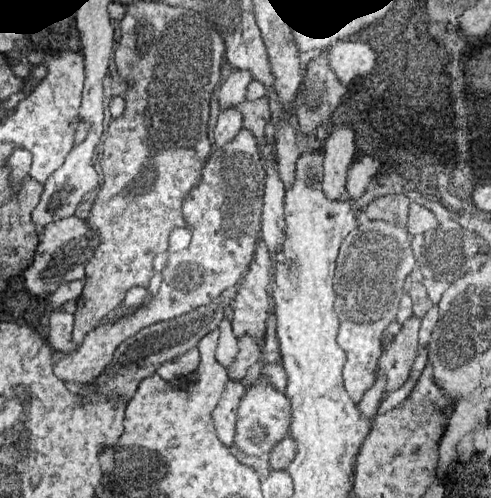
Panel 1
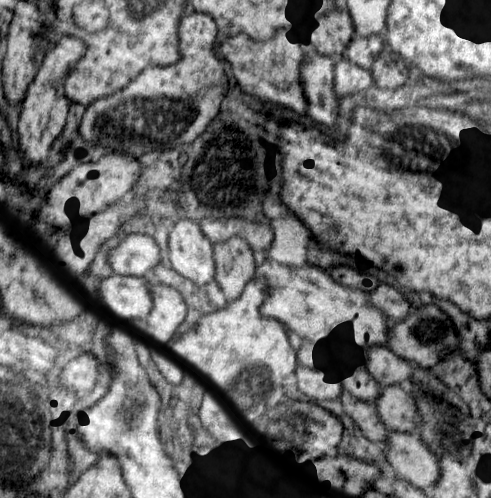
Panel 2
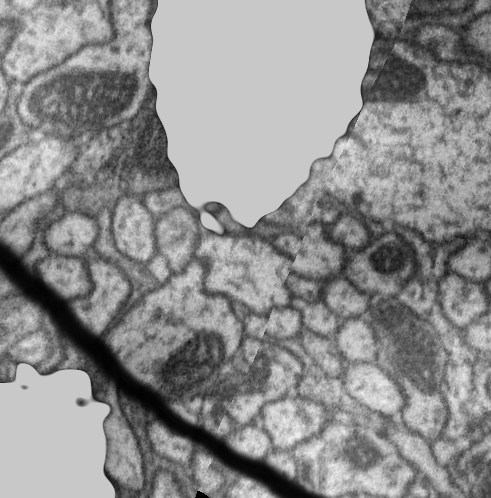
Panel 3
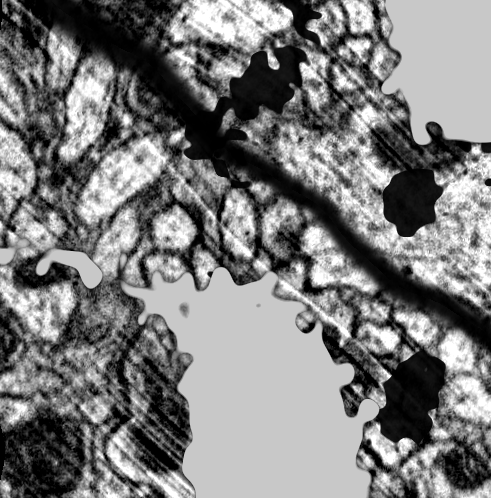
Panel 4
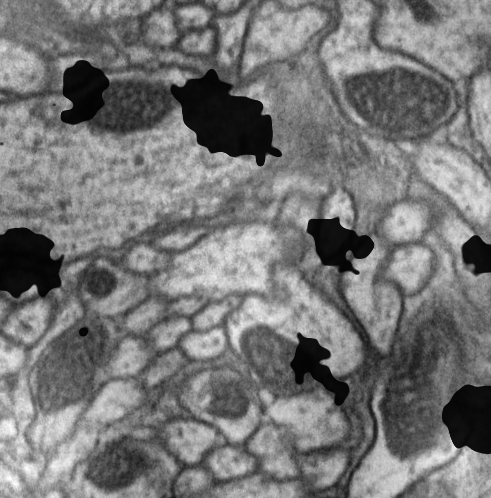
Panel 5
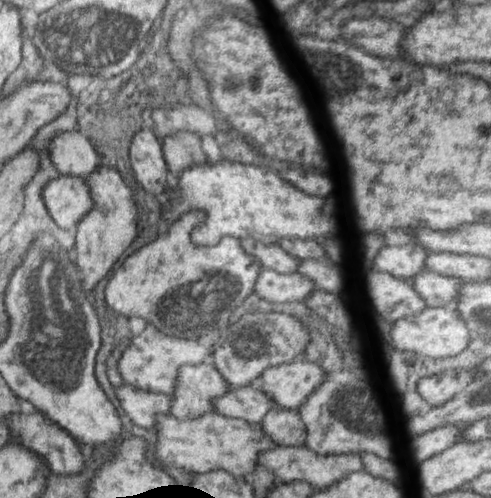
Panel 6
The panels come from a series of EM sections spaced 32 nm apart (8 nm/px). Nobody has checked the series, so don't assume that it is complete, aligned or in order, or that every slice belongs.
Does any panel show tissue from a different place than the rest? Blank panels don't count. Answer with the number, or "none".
1

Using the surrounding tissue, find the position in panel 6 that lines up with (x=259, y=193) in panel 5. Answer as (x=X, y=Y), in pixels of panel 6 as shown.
(x=229, y=137)

